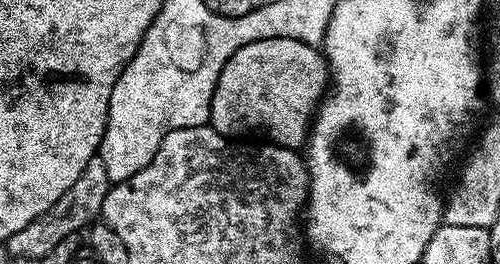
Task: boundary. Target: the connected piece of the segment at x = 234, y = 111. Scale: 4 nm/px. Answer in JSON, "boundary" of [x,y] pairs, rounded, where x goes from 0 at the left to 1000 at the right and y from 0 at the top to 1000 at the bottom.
{"boundary":[[[572,136],[526,144],[470,189],[446,250],[422,371],[418,470],[460,523],[516,515],[516,534],[594,568],[616,534],[634,398],[660,318],[658,246],[628,170]]]}

